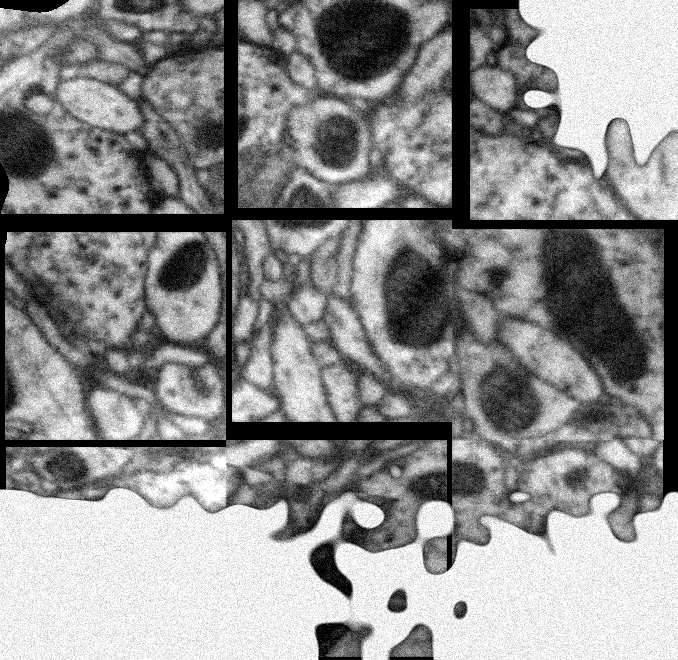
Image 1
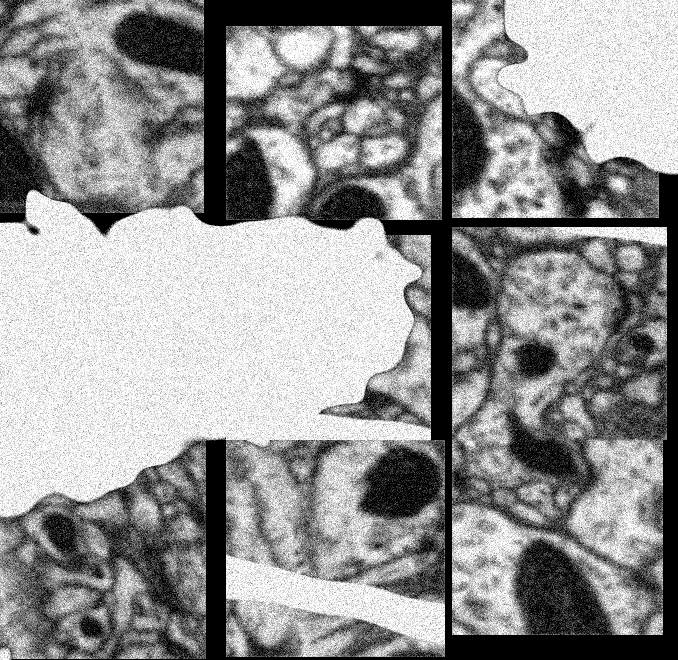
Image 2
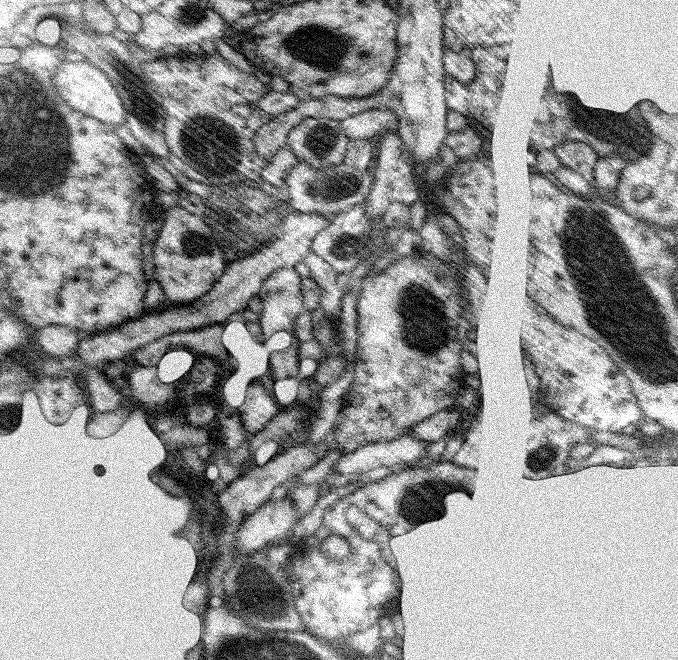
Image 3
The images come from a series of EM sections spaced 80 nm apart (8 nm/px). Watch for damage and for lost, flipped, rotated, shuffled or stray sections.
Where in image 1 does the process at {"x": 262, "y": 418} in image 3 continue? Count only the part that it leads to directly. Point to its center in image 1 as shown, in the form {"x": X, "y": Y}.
{"x": 260, "y": 369}

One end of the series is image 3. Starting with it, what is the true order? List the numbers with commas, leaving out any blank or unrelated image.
3, 2, 1

